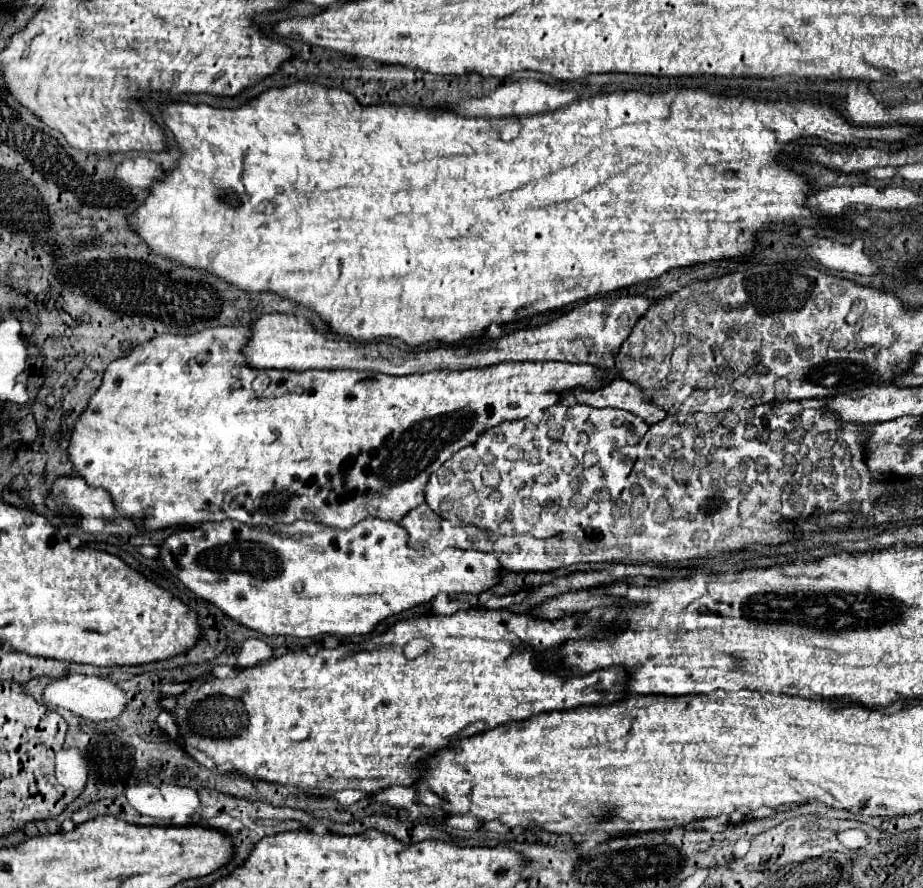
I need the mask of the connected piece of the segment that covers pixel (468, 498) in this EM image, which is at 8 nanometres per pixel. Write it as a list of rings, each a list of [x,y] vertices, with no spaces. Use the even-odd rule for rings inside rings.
[[[554,404],[534,418],[502,422],[500,426],[482,432],[470,446],[458,450],[430,476],[426,502],[442,518],[456,522],[456,526],[480,524],[500,534],[530,532],[536,538],[548,538],[550,534],[568,530],[576,522],[578,512],[588,510],[592,514],[596,502],[614,496],[628,486],[628,476],[636,462],[636,448],[646,430],[648,424],[642,418],[618,408]]]

